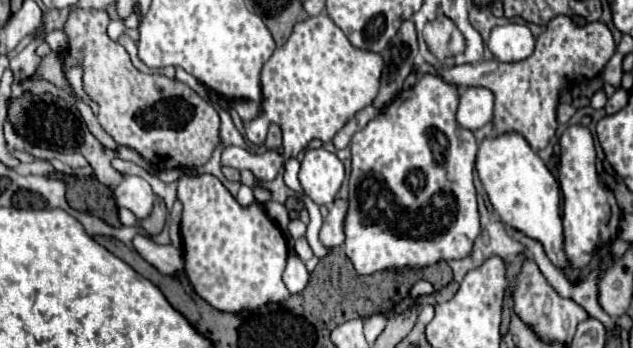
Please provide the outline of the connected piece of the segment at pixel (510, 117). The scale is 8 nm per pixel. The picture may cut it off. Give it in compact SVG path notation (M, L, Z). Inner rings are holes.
M556 16L536 38L536 50L526 60L514 64L504 64L500 60L482 60L478 64L442 68L440 74L444 80L456 86L484 86L492 90L496 96L496 132L504 134L514 130L522 134L534 150L542 150L548 146L558 128L556 108L560 102L560 94L564 90L570 90L574 84L600 76L614 50L616 42L604 22L598 20L586 26L576 26L570 16Z

